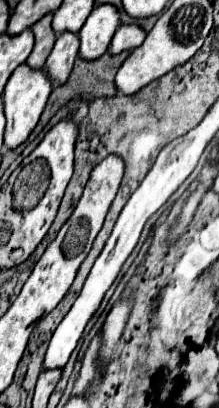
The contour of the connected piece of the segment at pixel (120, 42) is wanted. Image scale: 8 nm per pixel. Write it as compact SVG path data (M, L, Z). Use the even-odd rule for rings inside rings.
M122 25L122 27L118 27L116 35L112 37L108 53L118 55L122 51L132 51L142 45L144 37L146 37L146 33L138 25Z

